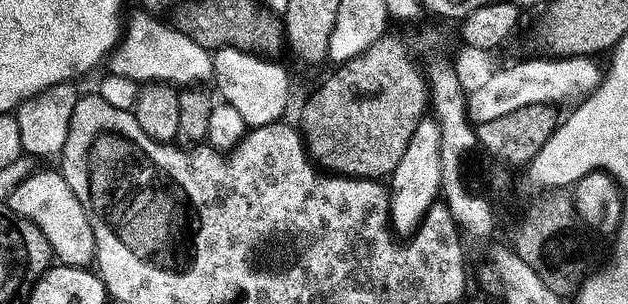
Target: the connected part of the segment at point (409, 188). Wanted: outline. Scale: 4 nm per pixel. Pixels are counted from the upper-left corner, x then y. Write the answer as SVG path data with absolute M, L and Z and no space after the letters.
M426 118L416 129L406 155L400 161L398 169L390 177L390 194L392 197L392 226L393 230L402 237L415 234L422 224L428 211L441 198L442 179L442 133L438 122Z

